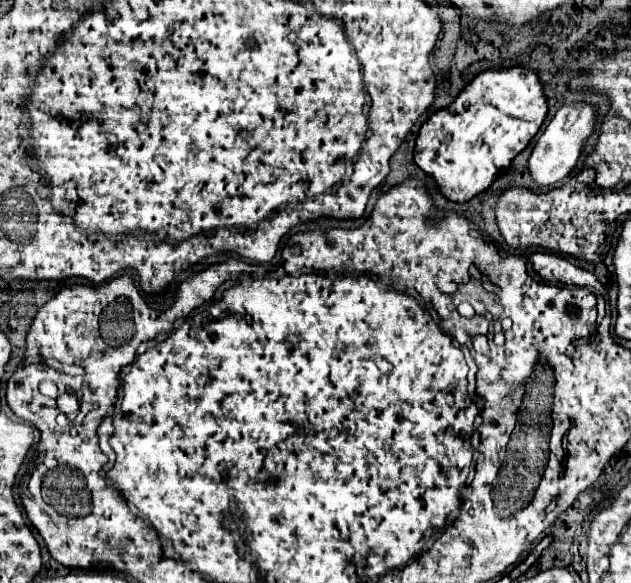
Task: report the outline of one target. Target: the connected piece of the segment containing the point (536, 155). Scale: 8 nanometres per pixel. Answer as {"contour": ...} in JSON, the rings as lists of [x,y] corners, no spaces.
{"contour":[[[565,104],[557,110],[557,114],[553,116],[549,126],[541,134],[541,138],[537,140],[537,144],[529,156],[529,164],[527,164],[531,178],[539,188],[553,186],[555,182],[563,180],[575,168],[579,154],[581,154],[581,148],[583,148],[583,142],[595,130],[595,122],[597,122],[597,112],[589,104],[577,104],[577,106]]]}

